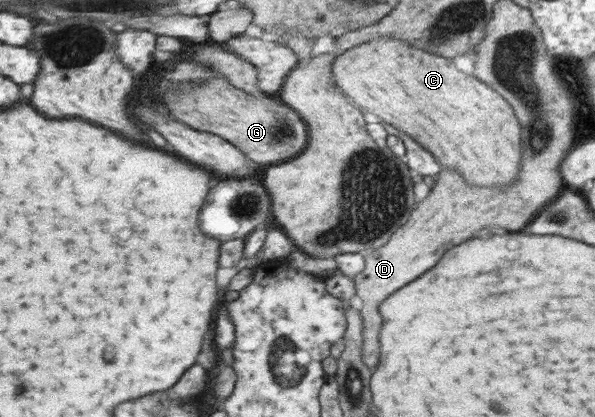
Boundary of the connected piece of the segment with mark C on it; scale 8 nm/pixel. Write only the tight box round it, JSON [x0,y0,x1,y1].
[330,38,520,187]

